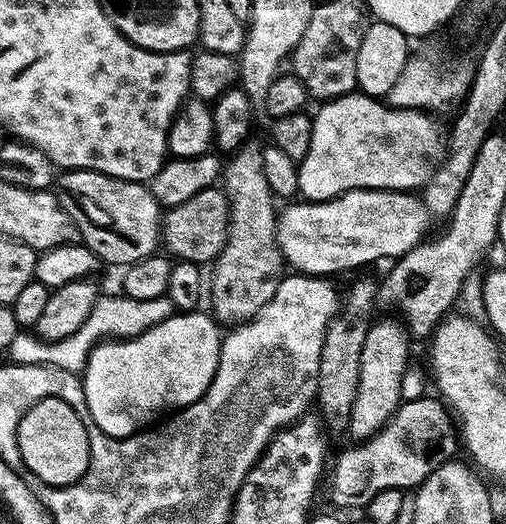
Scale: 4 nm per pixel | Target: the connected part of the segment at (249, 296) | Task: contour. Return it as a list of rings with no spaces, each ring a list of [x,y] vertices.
[[[254,141],[243,142],[237,150],[233,151],[231,158],[234,159],[225,163],[224,189],[226,197],[230,199],[230,234],[226,237],[224,248],[212,263],[214,275],[209,275],[208,278],[208,306],[209,302],[211,306],[209,309],[219,323],[227,322],[227,327],[230,328],[254,319],[266,307],[268,300],[272,300],[272,296],[276,296],[276,288],[280,288],[282,279],[288,270],[288,263],[282,257],[282,245],[278,243],[280,214],[277,209],[274,211],[276,197],[265,175],[264,146],[262,142]]]

